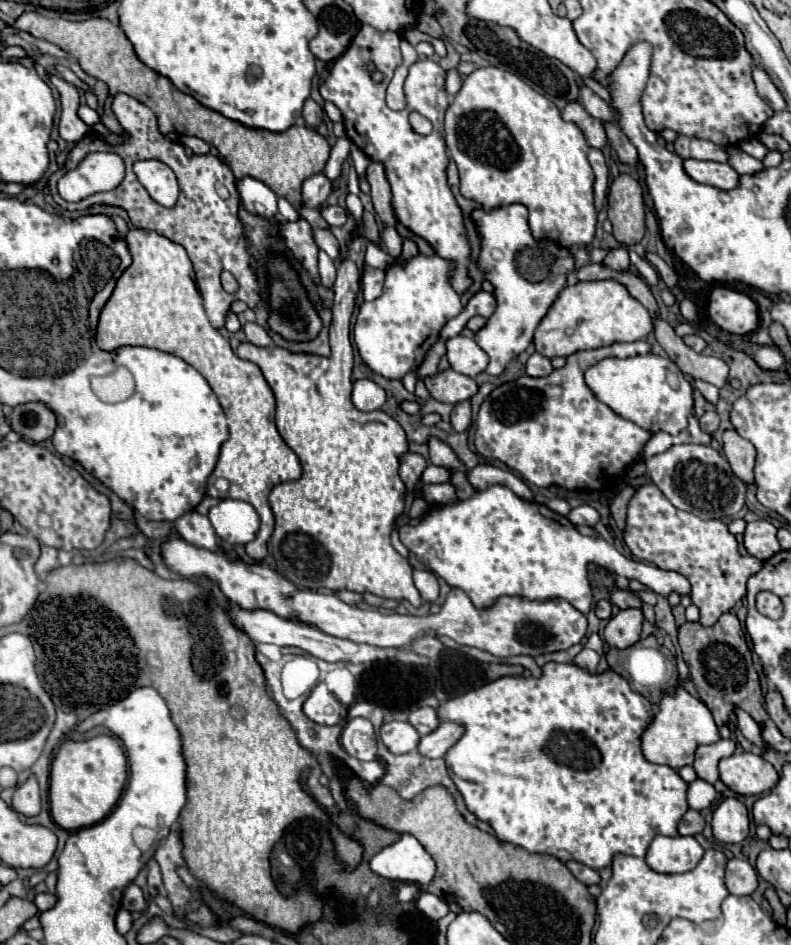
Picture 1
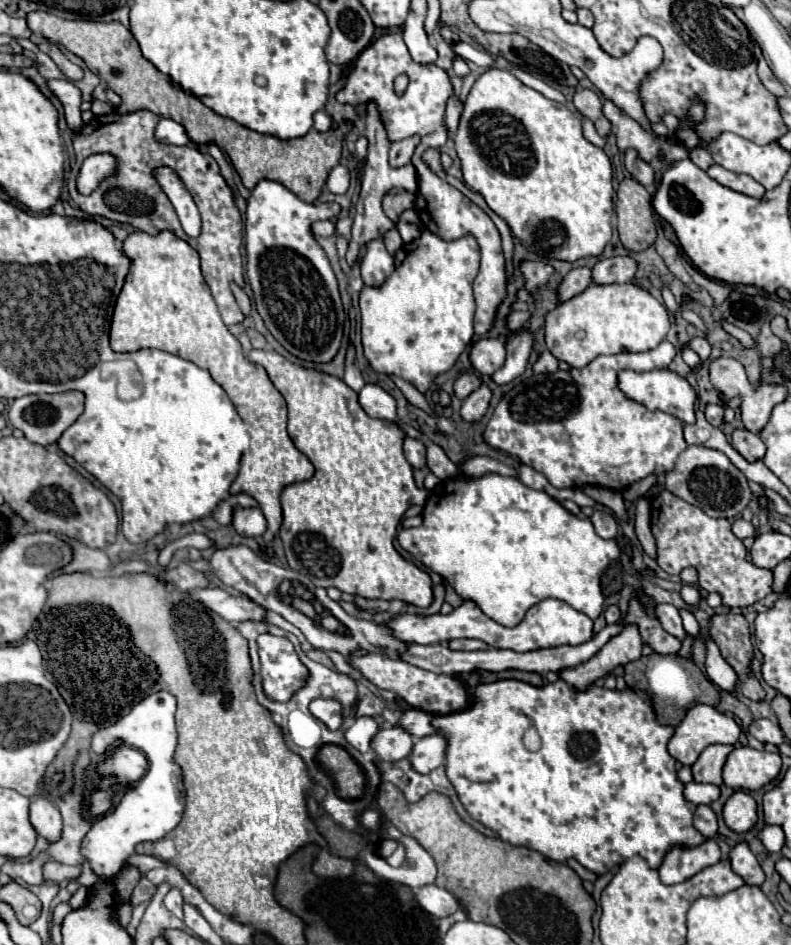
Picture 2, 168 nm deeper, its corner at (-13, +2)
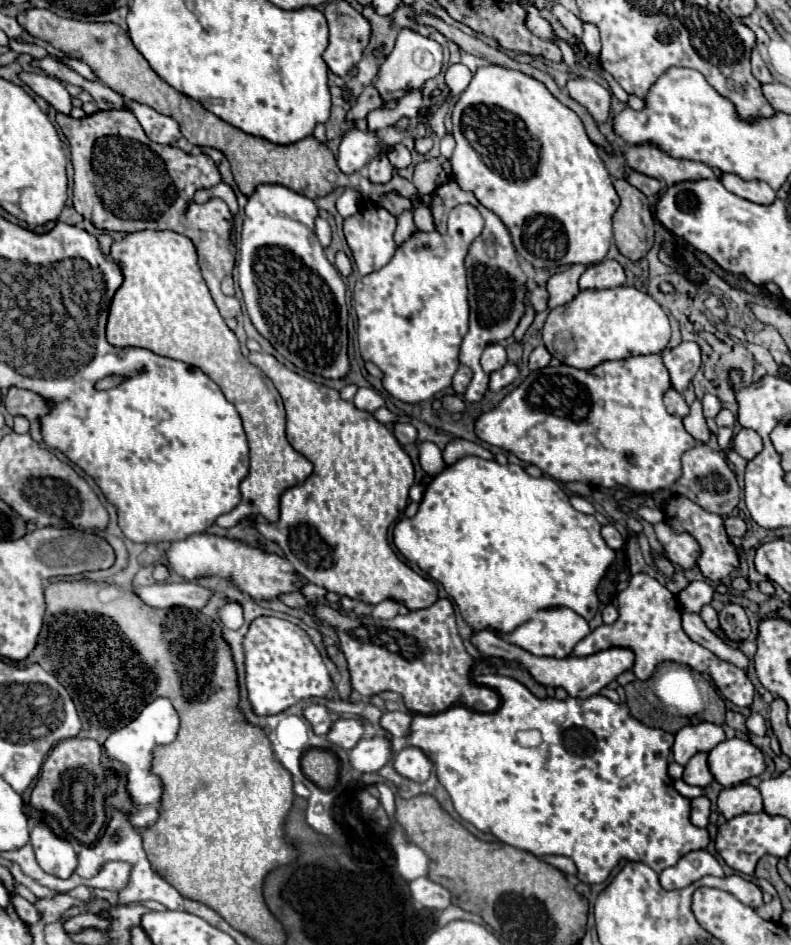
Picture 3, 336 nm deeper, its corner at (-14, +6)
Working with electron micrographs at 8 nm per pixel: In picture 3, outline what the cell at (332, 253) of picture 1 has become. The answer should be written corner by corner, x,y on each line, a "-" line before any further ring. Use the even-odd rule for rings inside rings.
322,217
316,219
316,235
318,235
320,245
326,249
326,247
330,245
330,225
328,225
328,221
322,219

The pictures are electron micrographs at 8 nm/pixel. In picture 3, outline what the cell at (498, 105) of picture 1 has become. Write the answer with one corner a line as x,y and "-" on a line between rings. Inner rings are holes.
502,65
480,67
452,109
452,135
456,141
452,169
456,183
476,195
508,227
514,247
536,269
554,265
600,263
612,239
612,215
618,195
599,153
588,139
580,117
562,105
542,81

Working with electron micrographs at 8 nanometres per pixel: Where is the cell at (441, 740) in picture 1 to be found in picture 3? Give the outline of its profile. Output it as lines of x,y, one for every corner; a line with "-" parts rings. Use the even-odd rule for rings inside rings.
404,747
392,761
392,767
396,773
400,773
406,779
412,779
416,783
424,783
430,777
432,761
424,757
424,753
416,747

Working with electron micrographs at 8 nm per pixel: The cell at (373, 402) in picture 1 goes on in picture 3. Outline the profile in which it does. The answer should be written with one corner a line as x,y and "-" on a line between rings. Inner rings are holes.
360,387
358,393
356,393
356,397
354,397
354,405
356,405
358,409
362,409
362,411
372,413
372,411
376,411
378,407
384,405
384,399
382,399
382,397
378,395
378,391
374,391
372,387

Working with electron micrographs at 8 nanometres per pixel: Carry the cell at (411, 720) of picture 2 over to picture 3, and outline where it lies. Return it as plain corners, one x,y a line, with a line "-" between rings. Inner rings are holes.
386,711
380,717
380,727
391,735
391,742
394,745
393,754
397,754
407,746
406,735
410,731
410,721
412,721
412,715
402,711
394,711
394,713

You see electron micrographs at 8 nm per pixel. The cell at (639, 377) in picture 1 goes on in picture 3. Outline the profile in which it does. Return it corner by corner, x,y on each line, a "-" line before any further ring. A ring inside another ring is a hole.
670,387
670,391
664,395
664,403
666,403
666,407
668,407
668,413
672,413
672,415
676,415
676,417
686,417
688,411
690,411
690,407
688,407
686,401
684,401
684,397
682,397
678,391
674,391
672,387

